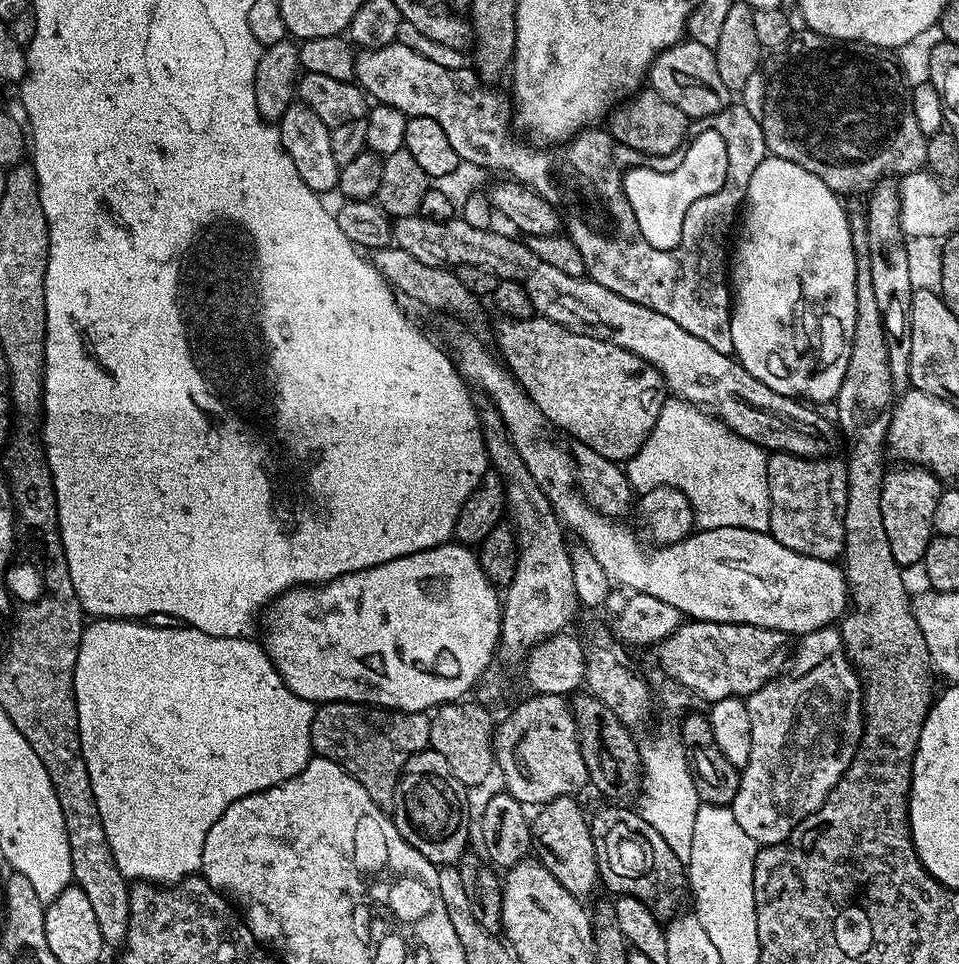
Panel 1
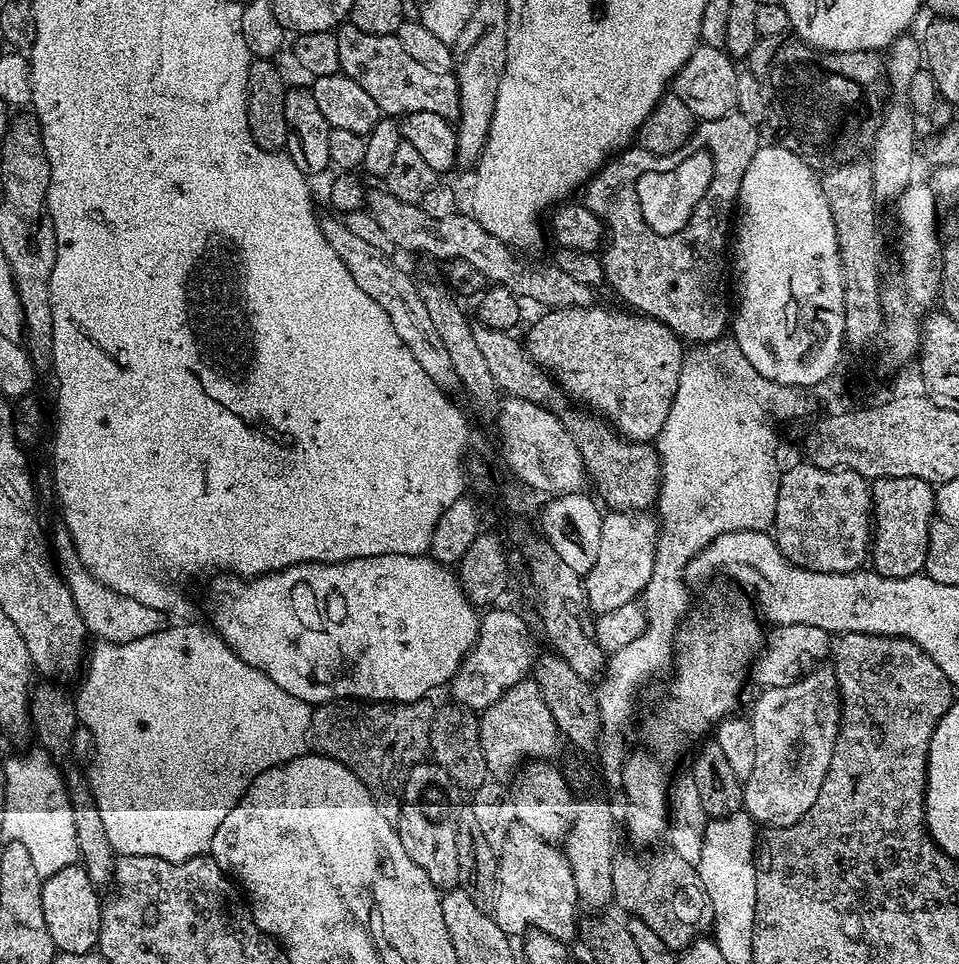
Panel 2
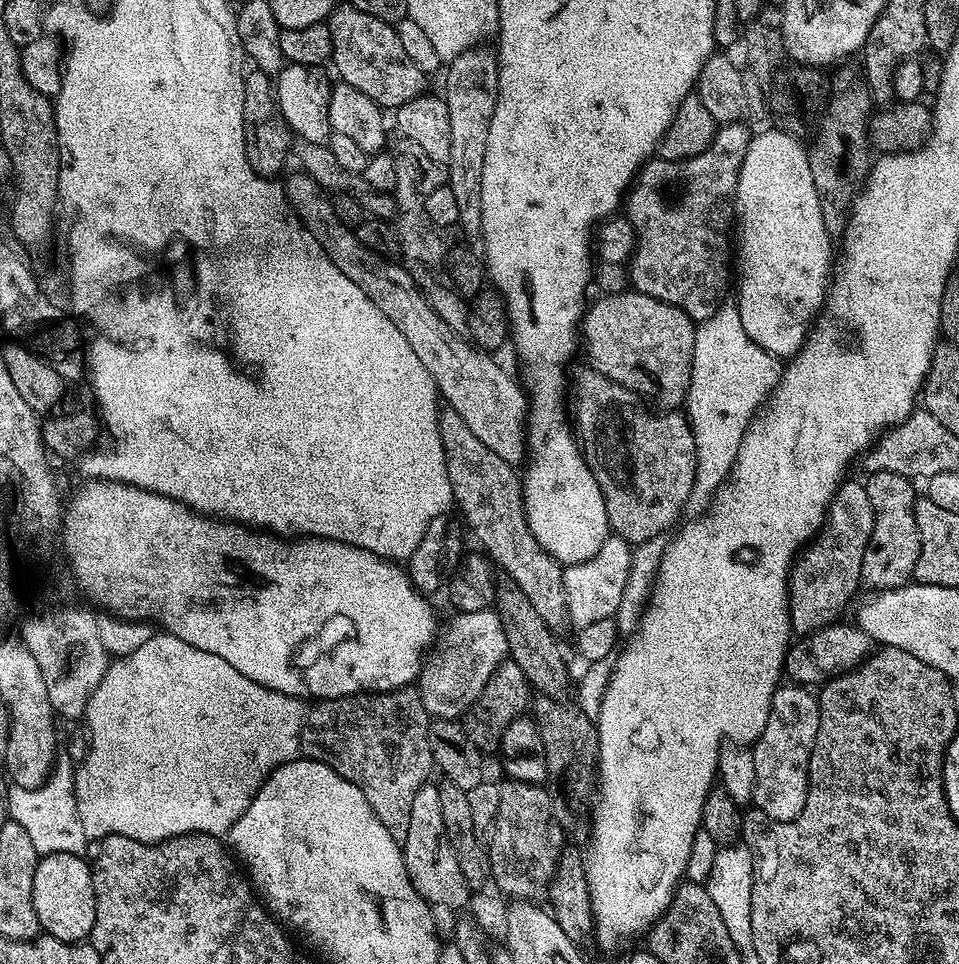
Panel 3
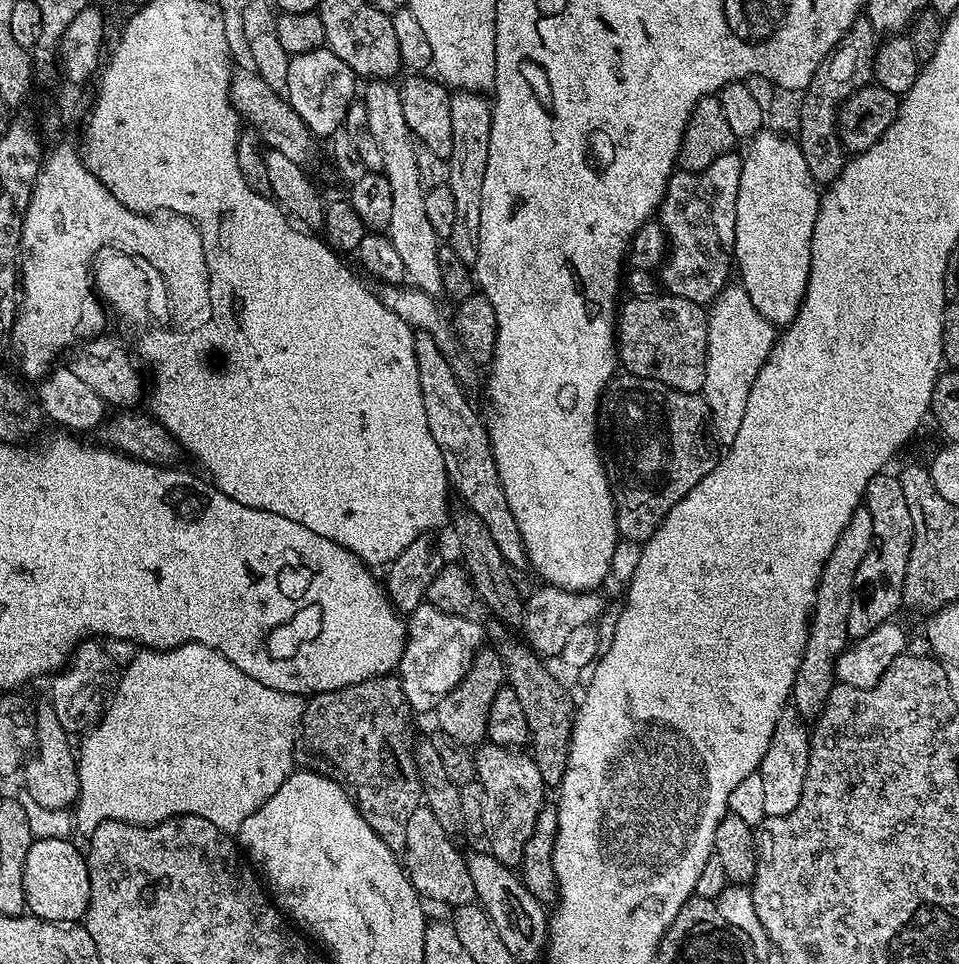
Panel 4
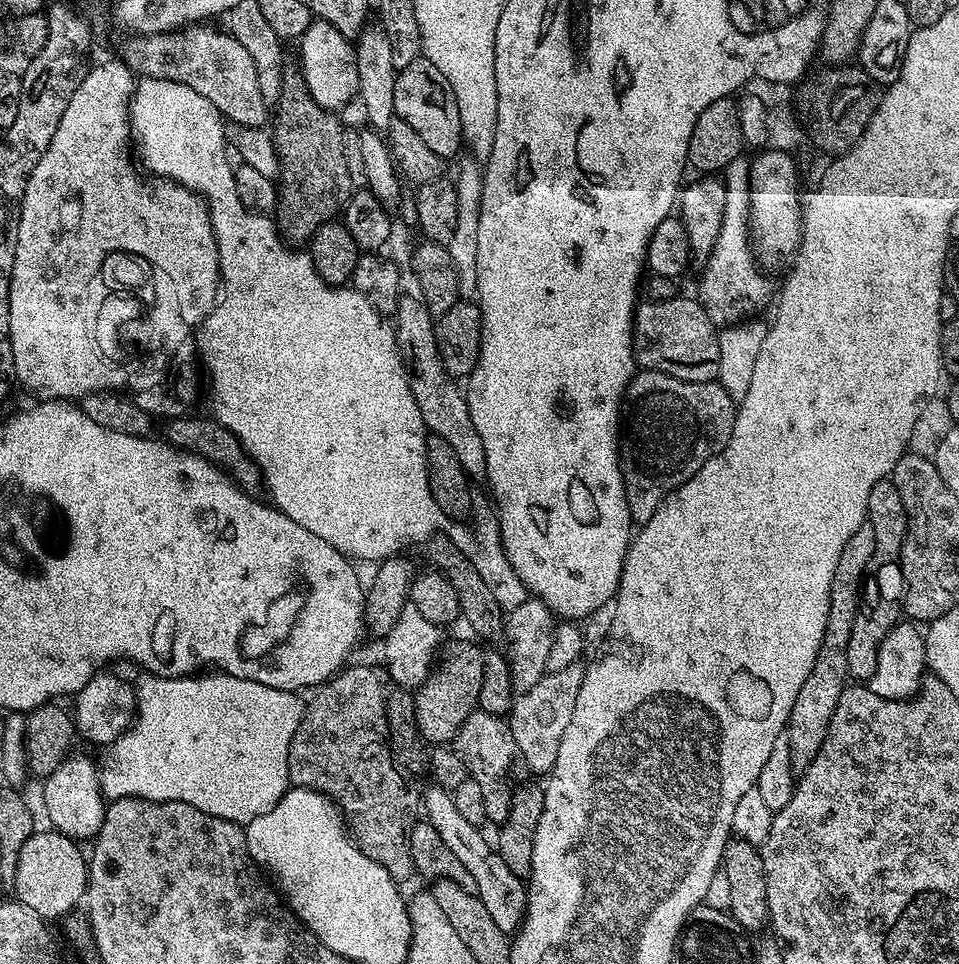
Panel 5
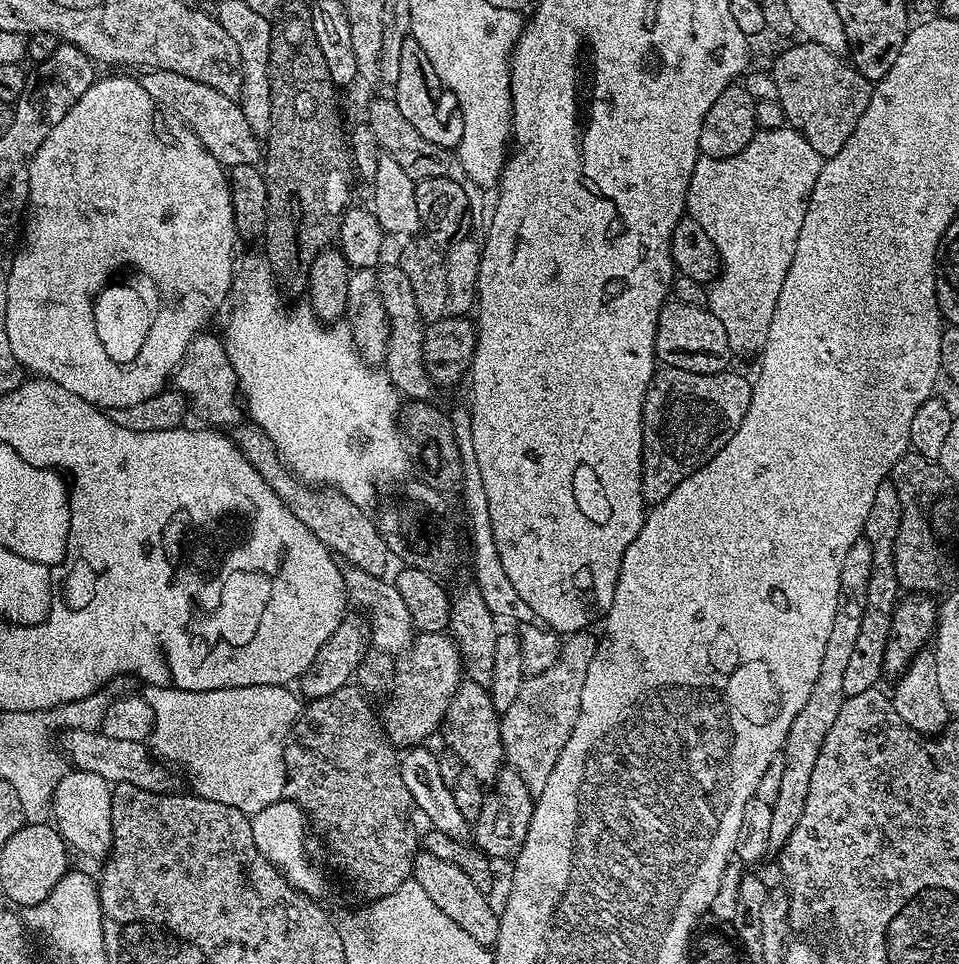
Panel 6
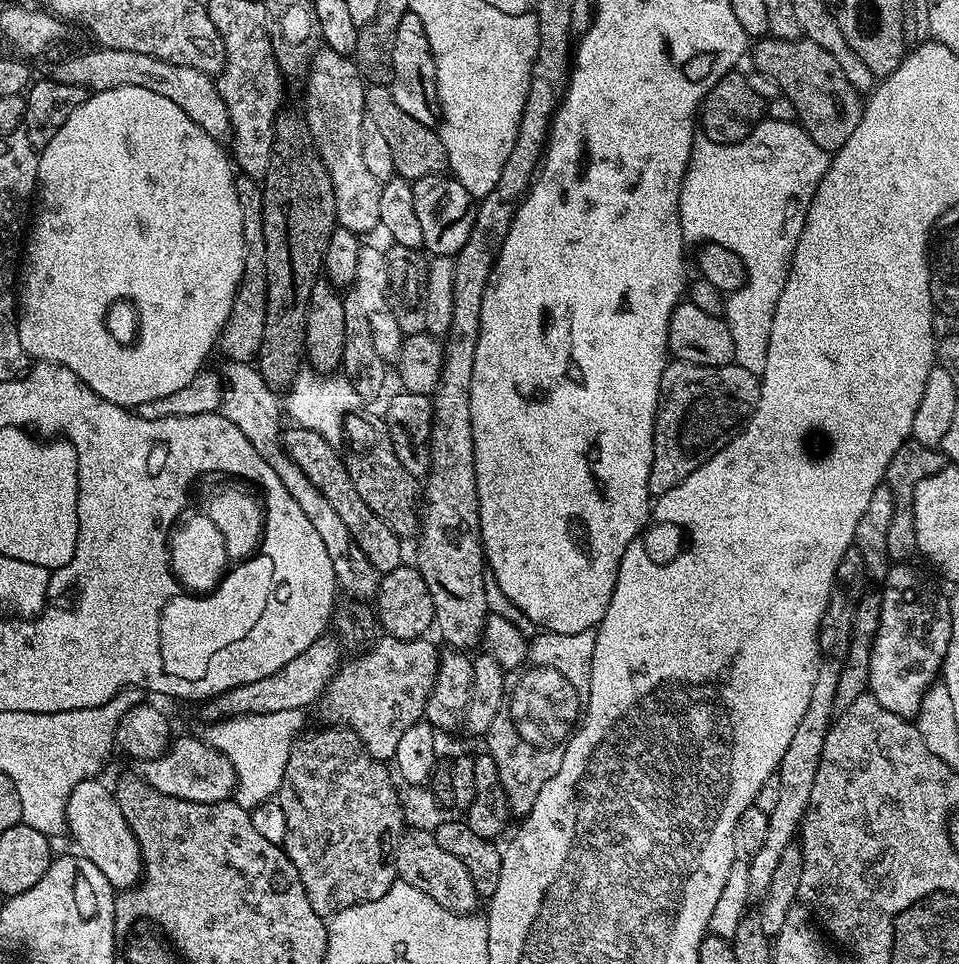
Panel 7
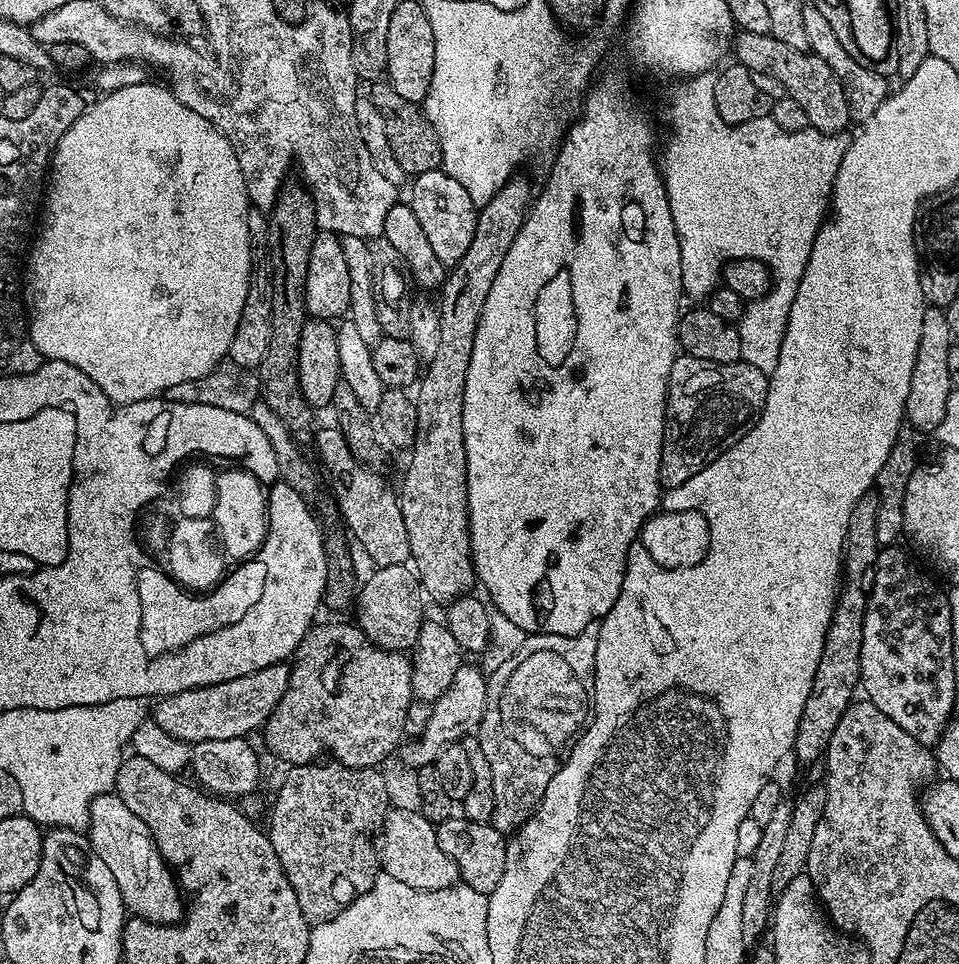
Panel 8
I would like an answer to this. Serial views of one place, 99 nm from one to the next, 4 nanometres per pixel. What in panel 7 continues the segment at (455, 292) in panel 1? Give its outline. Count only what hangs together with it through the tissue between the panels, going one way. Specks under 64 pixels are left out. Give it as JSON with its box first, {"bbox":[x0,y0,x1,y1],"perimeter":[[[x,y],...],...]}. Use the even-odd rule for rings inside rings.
{"bbox":[648,359,760,498],"perimeter":[[[673,359],[664,367],[664,377],[660,383],[660,407],[656,409],[656,428],[654,429],[654,458],[650,466],[648,491],[659,498],[666,490],[674,490],[698,466],[710,462],[718,450],[729,444],[748,419],[754,414],[760,397],[760,377],[740,364],[727,364],[717,368],[703,368],[697,364],[687,364],[684,360]]]}

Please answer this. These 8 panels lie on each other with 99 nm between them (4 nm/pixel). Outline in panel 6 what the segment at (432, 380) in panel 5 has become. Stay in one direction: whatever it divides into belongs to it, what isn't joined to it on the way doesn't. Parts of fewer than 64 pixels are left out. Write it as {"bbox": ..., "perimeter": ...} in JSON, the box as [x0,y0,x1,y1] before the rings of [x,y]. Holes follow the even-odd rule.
{"bbox":[376,263,434,401],"perimeter":[[[395,263],[386,264],[376,273],[380,297],[386,306],[389,330],[386,358],[382,365],[382,371],[390,378],[390,382],[401,397],[408,400],[431,401],[434,385],[426,374],[424,355],[422,354],[426,324],[418,310],[418,302],[414,302],[414,289],[410,287],[410,278],[406,278],[406,274]]]}

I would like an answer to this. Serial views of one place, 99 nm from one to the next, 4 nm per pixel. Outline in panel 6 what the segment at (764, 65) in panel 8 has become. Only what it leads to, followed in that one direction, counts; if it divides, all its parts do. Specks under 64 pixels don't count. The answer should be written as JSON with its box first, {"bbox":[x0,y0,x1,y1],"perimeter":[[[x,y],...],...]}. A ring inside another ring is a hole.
{"bbox":[770,40,874,159],"perimeter":[[[805,40],[799,41],[799,43],[788,47],[770,65],[774,86],[778,86],[776,99],[782,106],[785,121],[800,132],[821,157],[828,159],[840,151],[850,134],[854,132],[858,119],[865,113],[866,106],[869,105],[874,86],[841,55],[826,50],[824,46],[818,46],[817,43],[810,43]]]}

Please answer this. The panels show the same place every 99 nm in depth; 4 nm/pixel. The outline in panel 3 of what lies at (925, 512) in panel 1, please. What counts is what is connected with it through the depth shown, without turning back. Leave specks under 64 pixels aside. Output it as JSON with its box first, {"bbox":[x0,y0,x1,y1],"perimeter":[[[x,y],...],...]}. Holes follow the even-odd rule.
{"bbox":[862,472,920,592],"perimeter":[[[873,472],[867,477],[864,489],[870,494],[870,506],[874,506],[874,530],[866,546],[866,558],[862,558],[863,587],[876,592],[900,588],[915,577],[920,553],[918,522],[914,522],[914,506],[918,493],[911,479],[902,474]]]}

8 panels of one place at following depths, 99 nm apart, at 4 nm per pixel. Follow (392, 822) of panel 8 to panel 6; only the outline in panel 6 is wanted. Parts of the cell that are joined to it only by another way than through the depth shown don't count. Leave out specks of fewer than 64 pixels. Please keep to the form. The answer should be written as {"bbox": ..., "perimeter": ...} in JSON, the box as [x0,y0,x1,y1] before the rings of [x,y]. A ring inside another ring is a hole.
{"bbox":[411,850,500,946],"perimeter":[[[423,850],[417,851],[416,858],[412,862],[411,879],[416,880],[418,886],[426,890],[434,906],[438,906],[438,910],[442,910],[446,918],[458,922],[458,926],[462,926],[462,930],[466,930],[466,934],[470,934],[474,942],[485,946],[495,945],[500,925],[497,909],[495,907],[492,909],[489,897],[480,892],[478,886],[474,886],[474,882],[470,882],[466,874],[462,874],[462,870],[458,870],[454,862],[442,862],[442,858],[434,858],[434,854]]]}

